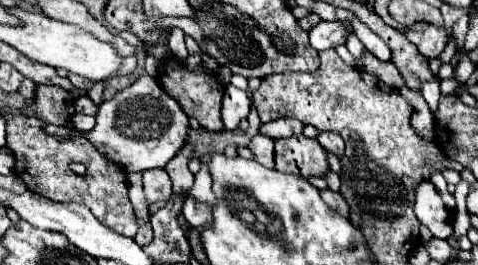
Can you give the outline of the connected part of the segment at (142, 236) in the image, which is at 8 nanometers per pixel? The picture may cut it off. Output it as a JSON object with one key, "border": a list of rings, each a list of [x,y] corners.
{"border":[[[138,219],[138,233],[136,233],[136,237],[134,237],[134,239],[136,239],[136,243],[138,243],[140,247],[152,241],[152,227],[150,227],[150,223],[148,223],[148,221]]]}

